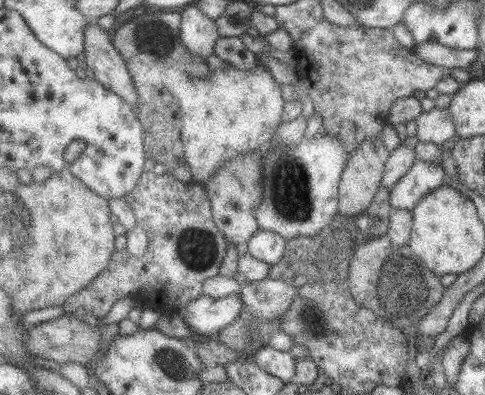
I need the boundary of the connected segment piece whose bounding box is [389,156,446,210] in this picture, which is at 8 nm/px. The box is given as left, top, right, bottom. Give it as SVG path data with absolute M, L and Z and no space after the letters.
M440 156L434 161L415 160L410 171L389 191L393 210L412 210L425 194L443 186L446 174L441 161Z

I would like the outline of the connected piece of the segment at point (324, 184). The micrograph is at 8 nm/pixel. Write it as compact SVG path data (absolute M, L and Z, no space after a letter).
M322 129L313 138L306 138L303 135L300 142L293 142L291 146L292 148L274 144L274 148L268 150L260 159L260 167L264 173L260 180L262 196L253 210L253 217L257 219L260 229L275 232L287 242L297 237L317 236L339 216L339 185L350 156L340 144L338 137L330 136Z

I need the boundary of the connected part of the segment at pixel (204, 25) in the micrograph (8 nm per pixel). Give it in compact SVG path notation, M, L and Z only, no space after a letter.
M189 5L181 14L180 40L192 53L203 60L215 52L215 44L219 35L216 21L210 20L195 5Z

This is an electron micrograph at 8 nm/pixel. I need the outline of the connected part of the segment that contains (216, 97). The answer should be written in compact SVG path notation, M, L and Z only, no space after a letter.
M228 63L226 67L218 69L206 78L190 78L183 72L174 72L174 74L170 72L164 76L164 84L178 98L176 102L181 112L184 160L192 171L194 182L202 188L206 187L208 179L212 179L214 173L226 164L226 160L233 160L238 155L246 155L250 151L258 151L268 145L282 123L286 102L282 99L280 84L274 81L270 71L262 65L257 65L255 70L240 70Z

